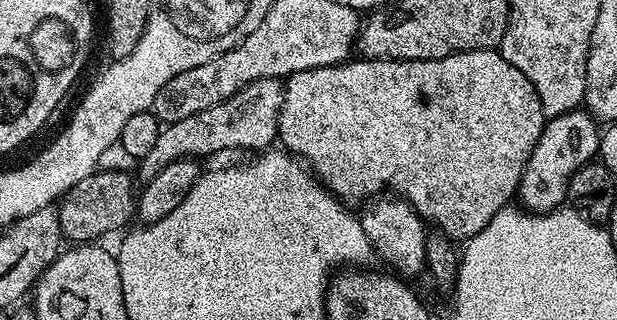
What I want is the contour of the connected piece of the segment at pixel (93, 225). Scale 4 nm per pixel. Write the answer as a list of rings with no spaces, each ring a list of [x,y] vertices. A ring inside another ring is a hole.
[[[96,170],[83,177],[79,185],[69,190],[57,207],[62,236],[73,245],[89,245],[101,241],[108,231],[130,226],[129,218],[138,214],[138,192],[133,191],[133,175],[128,171]],[[129,223],[129,224],[128,224]],[[70,239],[70,240],[69,240]]]

